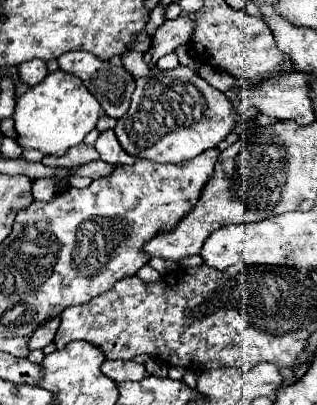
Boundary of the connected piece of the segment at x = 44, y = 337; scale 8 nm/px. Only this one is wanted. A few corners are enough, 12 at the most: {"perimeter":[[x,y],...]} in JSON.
{"perimeter":[[53,317],[31,335],[29,349],[43,349],[53,341],[61,317]]}

